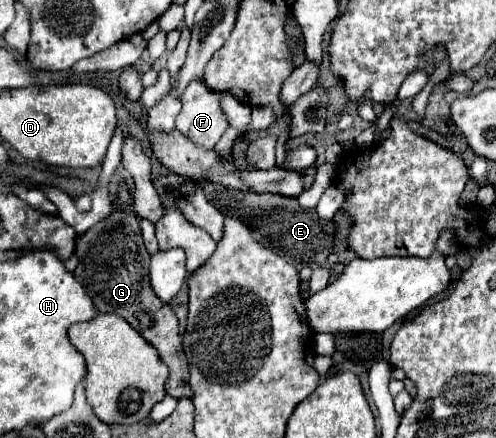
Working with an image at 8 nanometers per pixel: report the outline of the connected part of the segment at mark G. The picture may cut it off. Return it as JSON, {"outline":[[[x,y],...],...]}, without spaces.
{"outline":[[[127,185],[119,187],[115,209],[89,231],[77,237],[75,255],[79,259],[75,267],[75,279],[91,295],[99,313],[115,313],[123,317],[143,339],[147,339],[159,353],[161,361],[169,367],[169,379],[165,383],[167,395],[191,397],[191,387],[187,383],[187,359],[179,341],[179,323],[169,305],[165,305],[153,293],[149,285],[149,253],[141,239],[139,217],[131,209],[131,193]]]}

